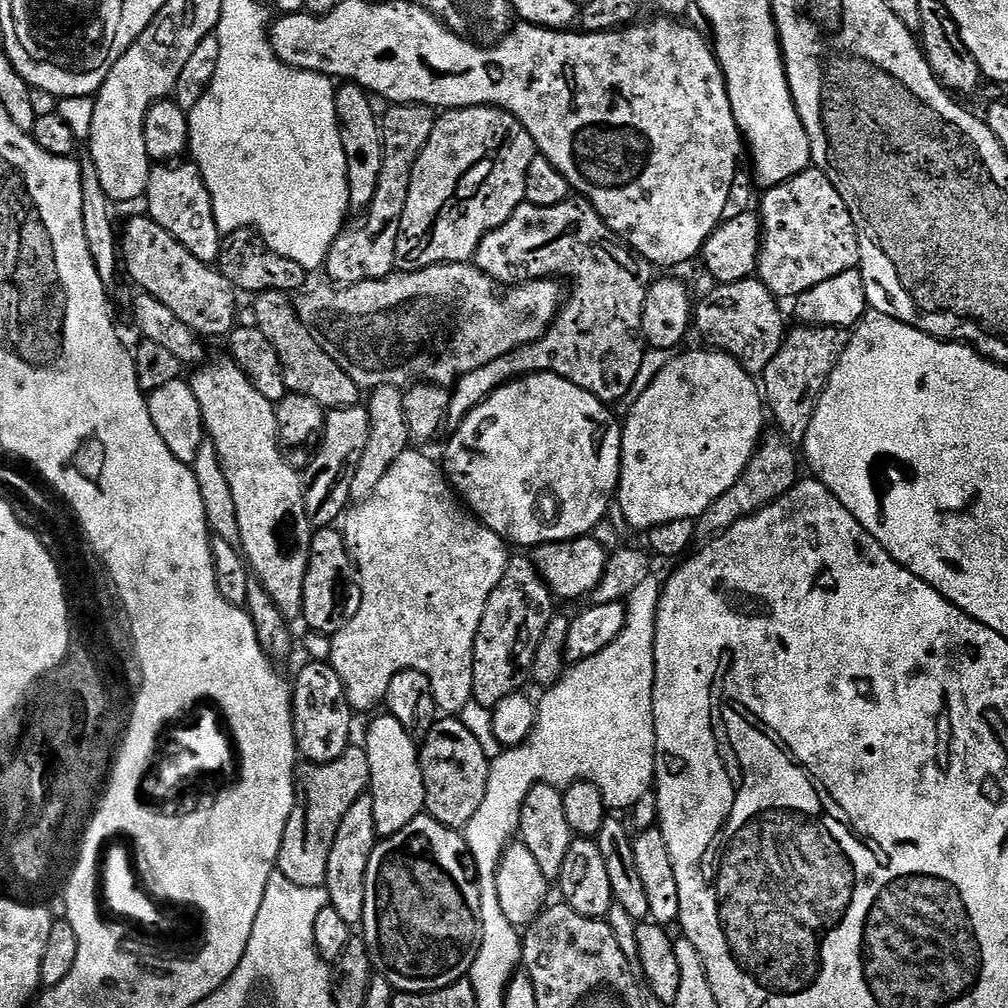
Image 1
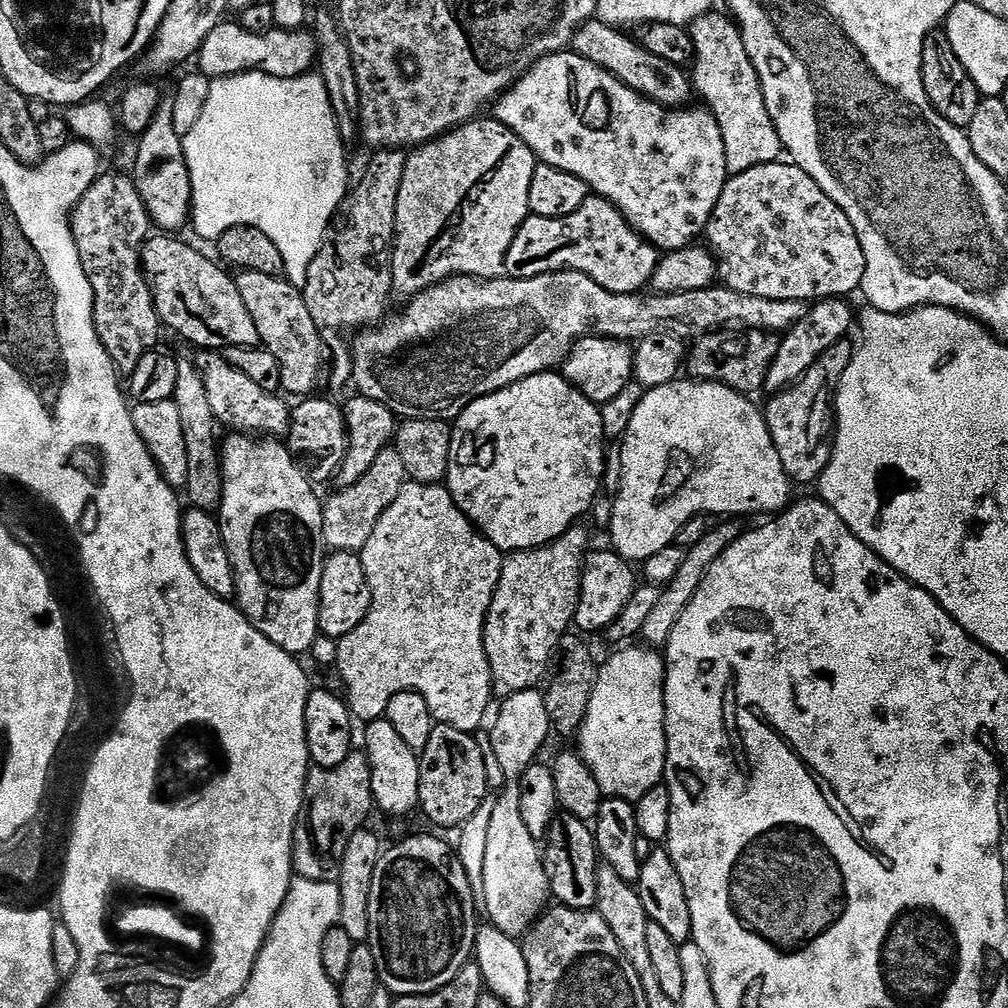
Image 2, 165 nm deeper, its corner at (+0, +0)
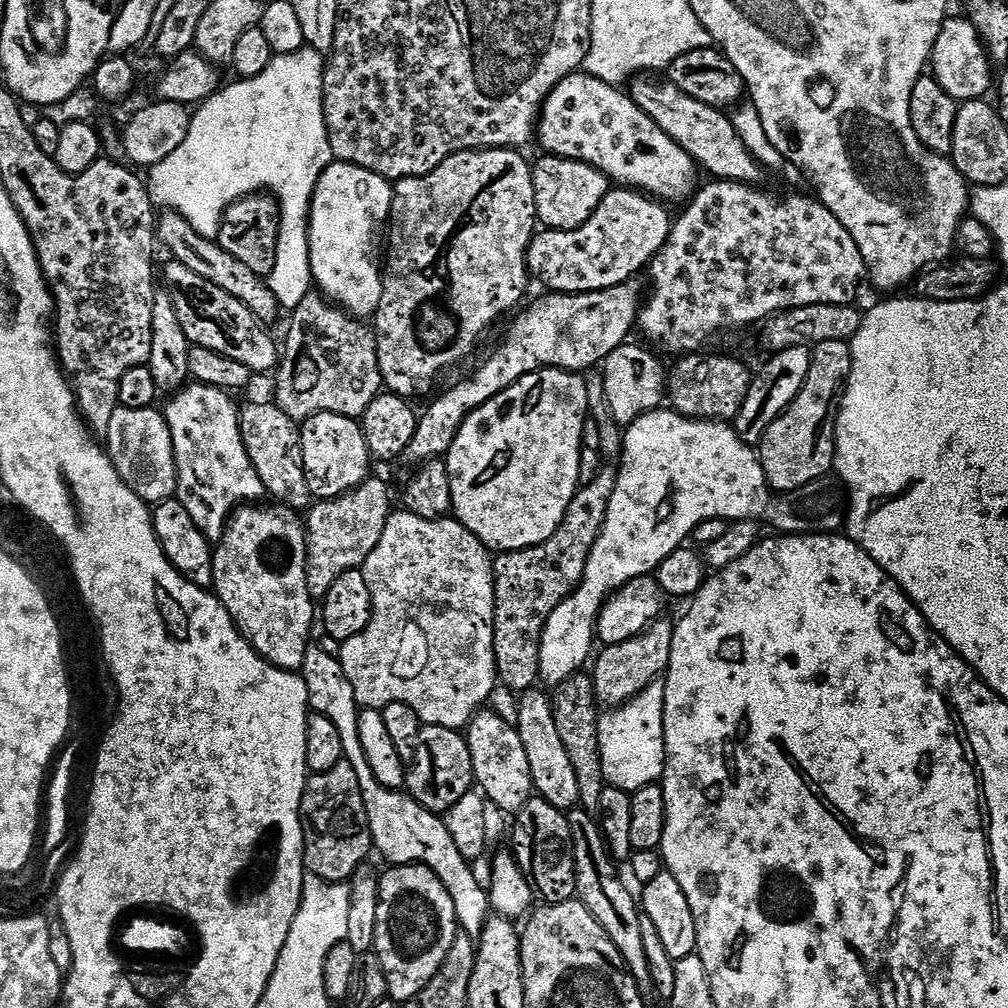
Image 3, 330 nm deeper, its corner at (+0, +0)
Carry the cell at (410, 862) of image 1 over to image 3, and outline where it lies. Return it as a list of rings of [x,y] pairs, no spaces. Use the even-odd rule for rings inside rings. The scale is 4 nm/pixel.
[[[398,864],[380,876],[378,930],[374,954],[382,962],[388,995],[403,1006],[436,977],[458,935],[454,898],[438,874],[421,864]]]

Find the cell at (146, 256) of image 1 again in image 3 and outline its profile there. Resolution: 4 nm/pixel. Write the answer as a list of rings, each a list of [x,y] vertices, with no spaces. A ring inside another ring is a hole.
[[[169,259],[167,263],[162,268],[162,280],[163,283],[164,280],[168,283],[166,288],[178,310],[178,322],[182,322],[182,330],[186,330],[186,338],[193,346],[218,350],[218,354],[226,354],[226,358],[234,358],[234,362],[250,366],[254,374],[271,373],[279,365],[282,352],[278,340],[264,329],[267,328],[265,321],[242,306],[238,298],[226,294],[222,286],[202,278],[202,274],[194,274],[194,270],[190,270],[182,262]]]

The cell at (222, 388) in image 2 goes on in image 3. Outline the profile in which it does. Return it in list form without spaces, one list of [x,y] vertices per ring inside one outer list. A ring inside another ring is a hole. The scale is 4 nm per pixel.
[[[268,402],[268,404],[248,404],[243,405],[240,408],[240,429],[242,430],[242,440],[246,446],[246,452],[250,454],[250,462],[254,462],[254,470],[258,470],[258,478],[262,478],[262,486],[264,487],[265,493],[270,497],[273,496],[273,501],[276,501],[279,505],[285,508],[290,508],[293,510],[301,510],[300,508],[307,509],[309,505],[313,503],[314,497],[310,486],[306,482],[306,470],[302,466],[302,442],[300,441],[300,424],[297,421],[290,419],[286,413],[280,409],[274,402]]]

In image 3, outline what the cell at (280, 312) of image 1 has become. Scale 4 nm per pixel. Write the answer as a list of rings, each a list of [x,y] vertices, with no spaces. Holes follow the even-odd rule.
[[[167,210],[161,211],[156,221],[156,234],[159,243],[163,247],[164,244],[168,247],[167,255],[171,259],[182,262],[184,266],[194,270],[194,274],[202,274],[202,278],[222,286],[226,294],[238,298],[238,302],[242,302],[242,306],[249,308],[260,320],[271,322],[276,315],[281,315],[280,303],[278,298],[274,298],[267,279],[254,274],[254,270],[249,270],[243,262],[238,262],[234,254],[226,254],[226,250],[222,250],[222,246],[216,240],[198,234],[198,230],[194,230],[194,226],[190,226],[190,222],[182,218],[182,214]]]

